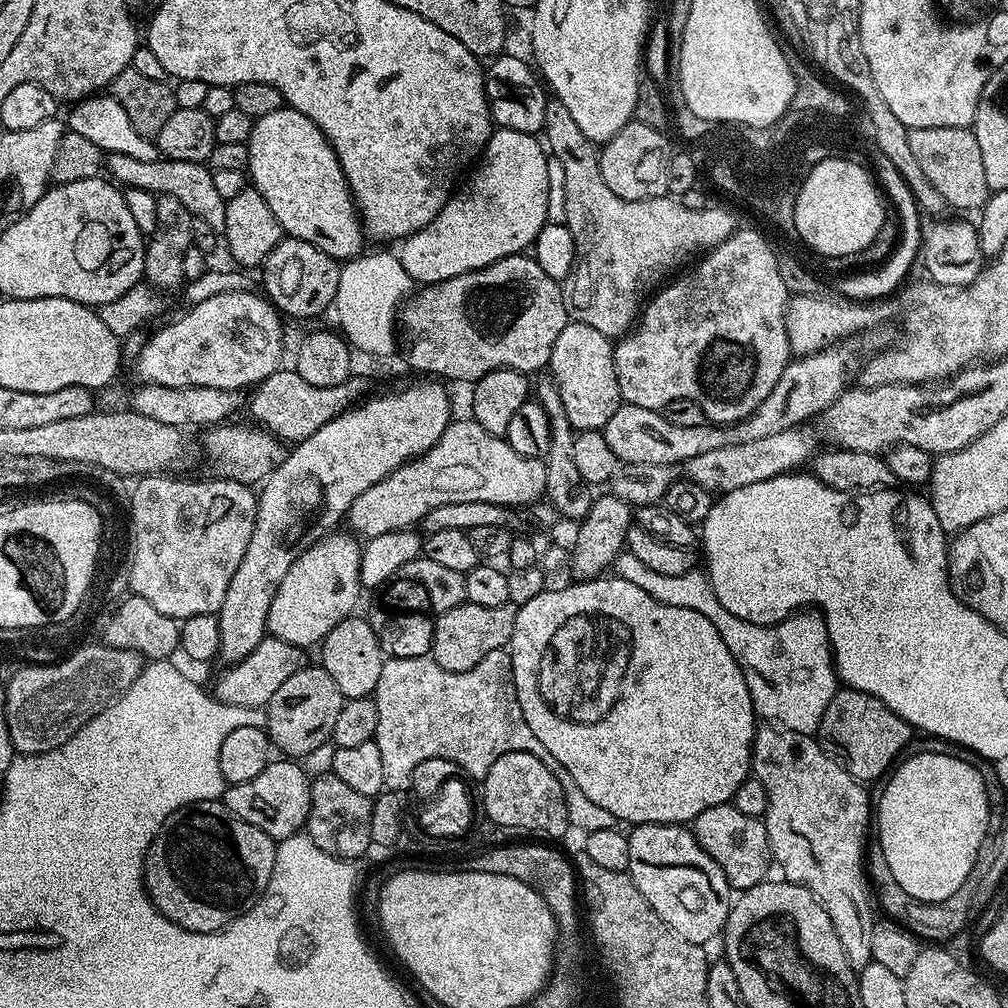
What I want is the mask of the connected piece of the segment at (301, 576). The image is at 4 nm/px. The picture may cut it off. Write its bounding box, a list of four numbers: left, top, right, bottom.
[267,535,362,650]

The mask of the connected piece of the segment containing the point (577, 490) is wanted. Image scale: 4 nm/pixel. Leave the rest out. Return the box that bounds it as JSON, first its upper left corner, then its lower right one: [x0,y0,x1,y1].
[534,374,594,522]

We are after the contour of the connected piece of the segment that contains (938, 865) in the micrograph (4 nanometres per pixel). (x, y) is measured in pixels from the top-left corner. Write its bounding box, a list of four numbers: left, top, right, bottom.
[874,751,990,902]

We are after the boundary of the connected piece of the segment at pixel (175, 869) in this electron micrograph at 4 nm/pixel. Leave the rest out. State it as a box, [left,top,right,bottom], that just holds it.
[144,800,277,932]

